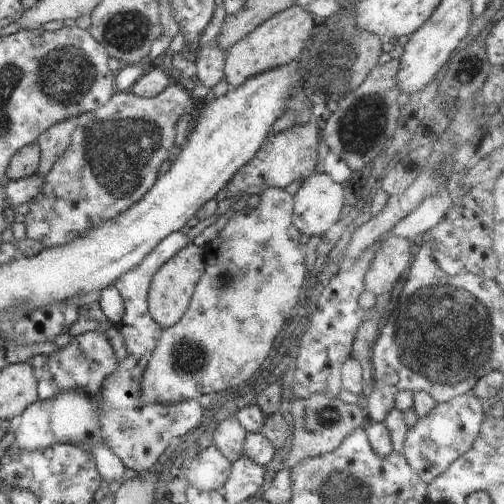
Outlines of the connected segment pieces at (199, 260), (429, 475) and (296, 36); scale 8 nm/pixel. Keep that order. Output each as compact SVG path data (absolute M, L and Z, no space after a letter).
M192 242L186 248L181 248L174 258L170 258L166 264L162 264L154 273L149 286L147 303L150 316L163 329L174 326L184 316L184 312L188 310L196 283L204 274L206 267L205 259L206 250L194 245Z
M472 392L437 403L430 414L418 418L417 423L406 432L403 453L410 468L429 486L454 460L472 448L478 438L483 417L482 401Z
M296 1L286 10L270 16L268 20L262 22L260 26L228 48L224 63L226 82L232 88L236 88L242 86L248 78L256 74L262 74L266 70L272 70L272 68L301 59L300 55L306 48L306 42L310 42L314 36L314 28L317 23L317 19L306 12Z

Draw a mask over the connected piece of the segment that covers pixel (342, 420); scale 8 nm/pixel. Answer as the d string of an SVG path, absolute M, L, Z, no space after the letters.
M318 392L308 398L292 397L291 402L290 414L294 420L294 430L291 448L285 460L287 468L291 468L307 458L322 456L336 450L351 432L365 427L369 422L362 404L345 403L339 396L328 398L322 392Z

